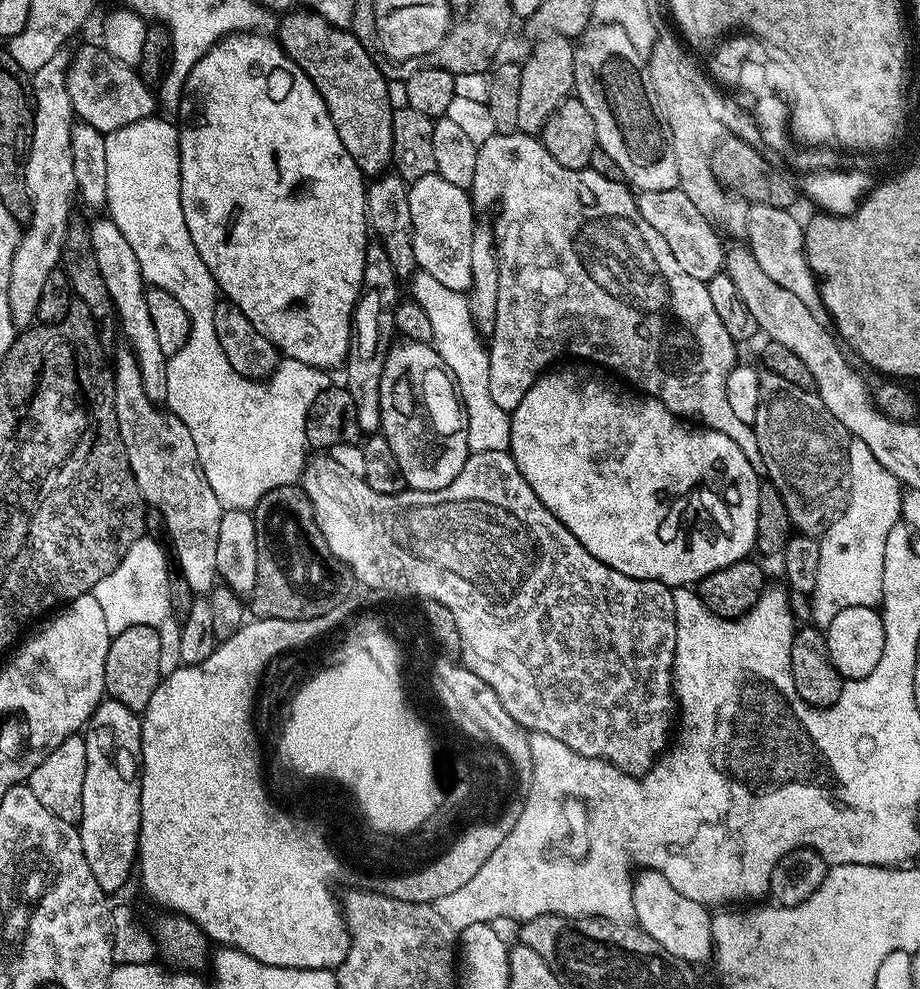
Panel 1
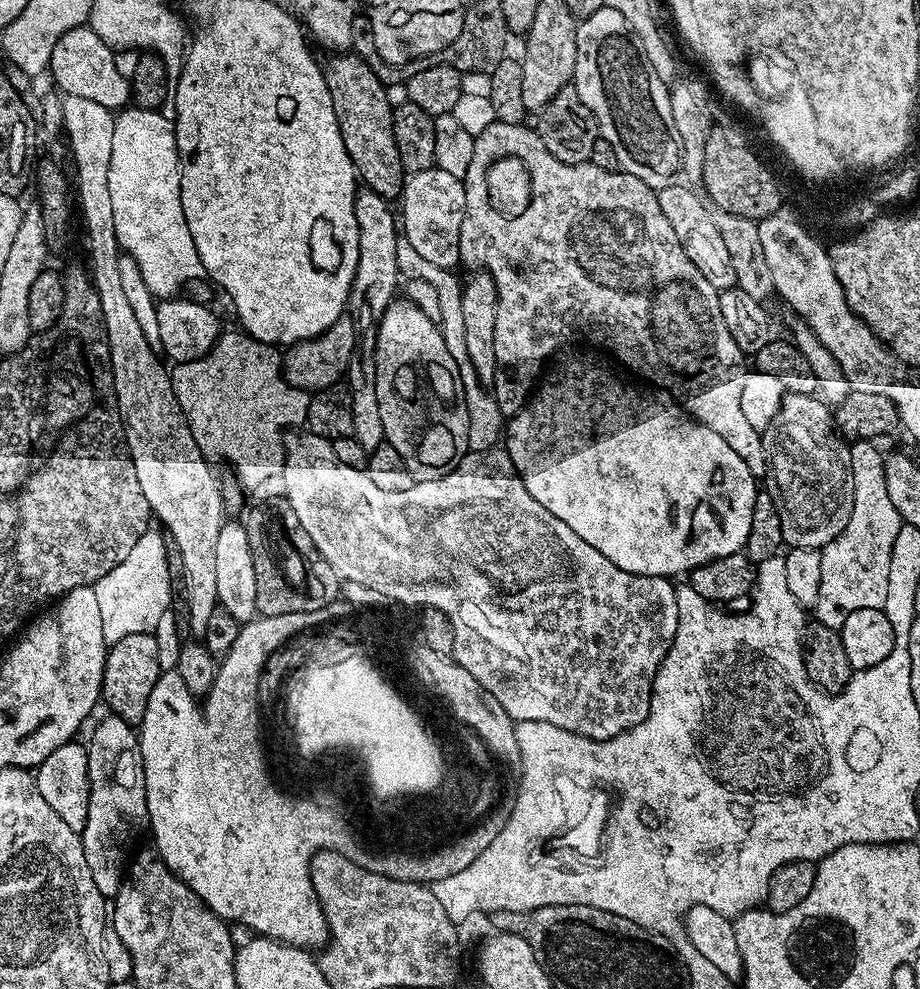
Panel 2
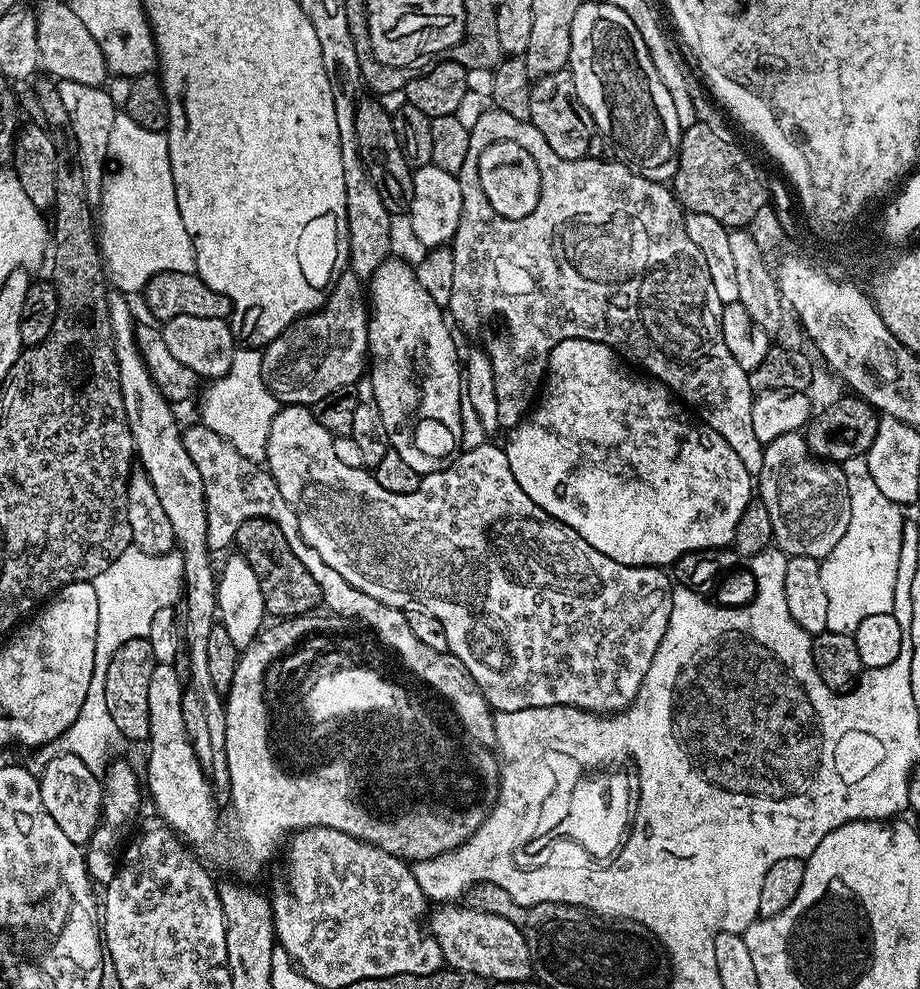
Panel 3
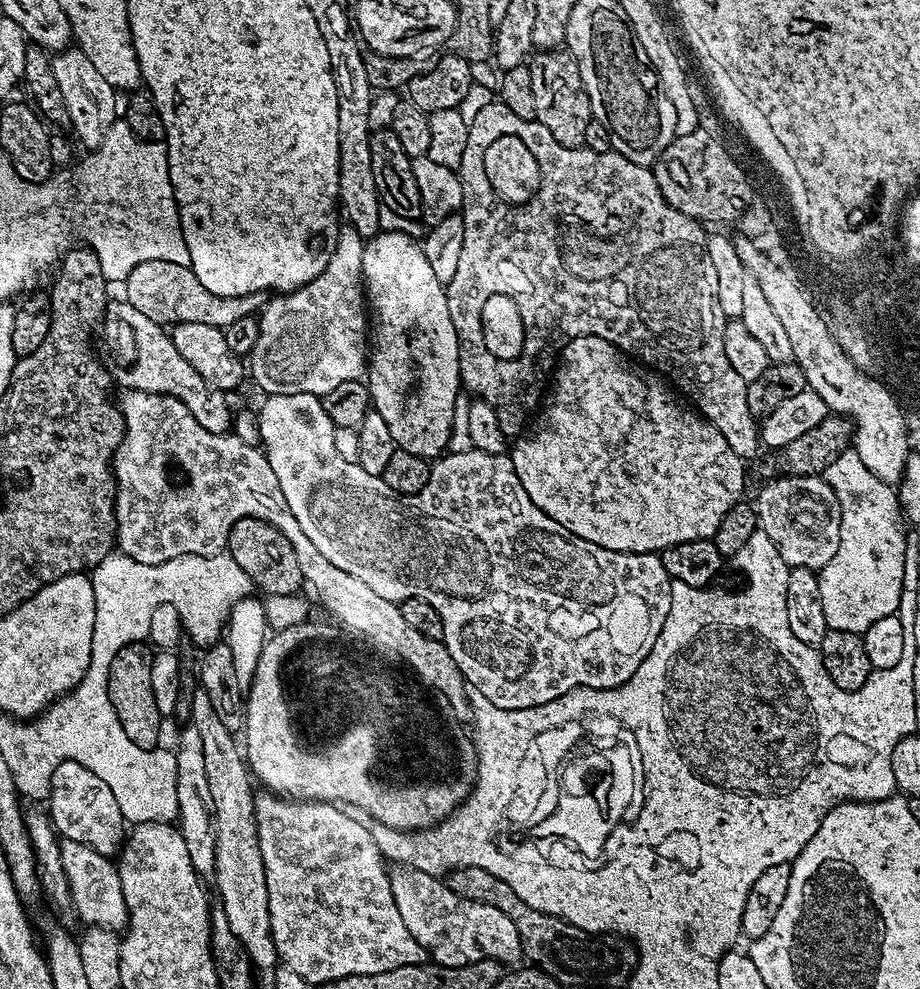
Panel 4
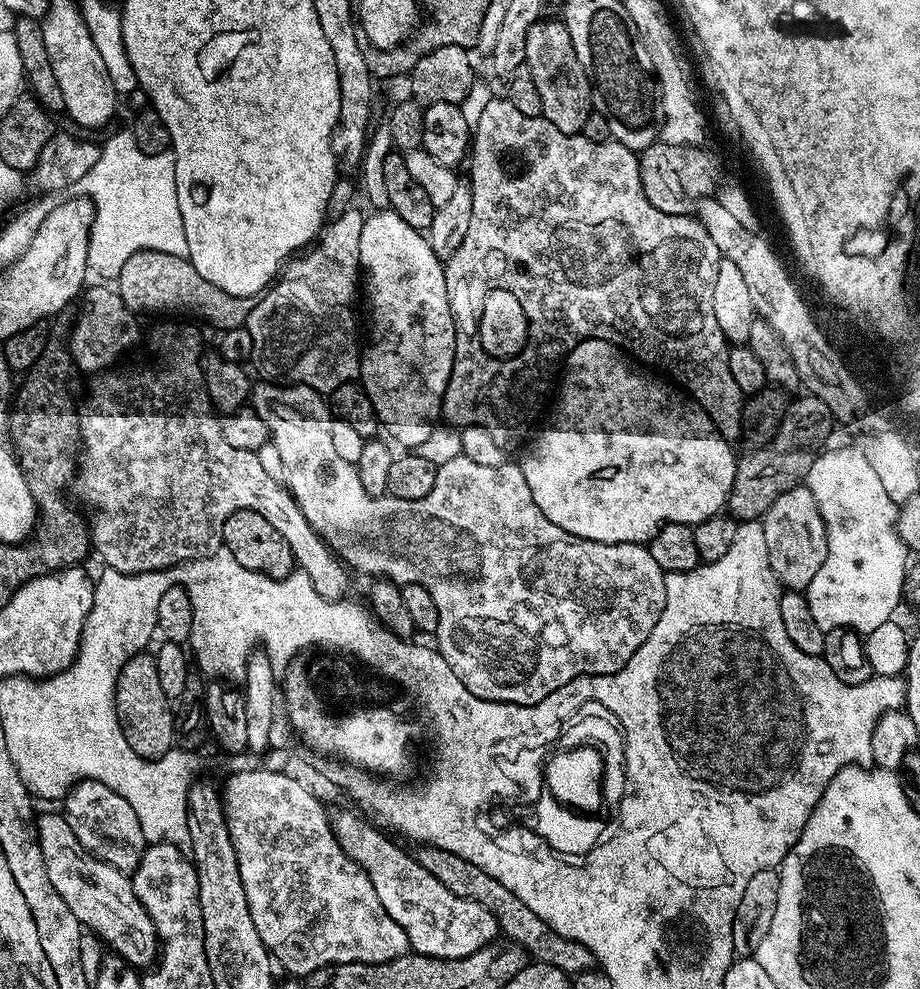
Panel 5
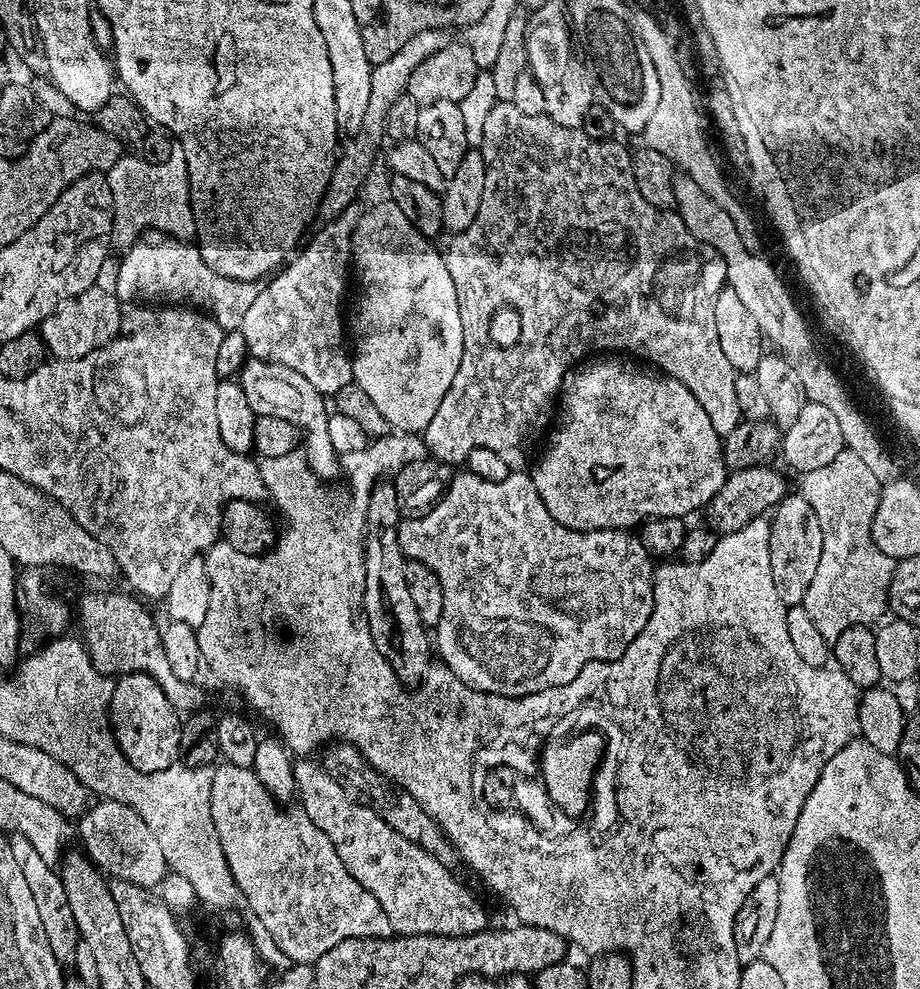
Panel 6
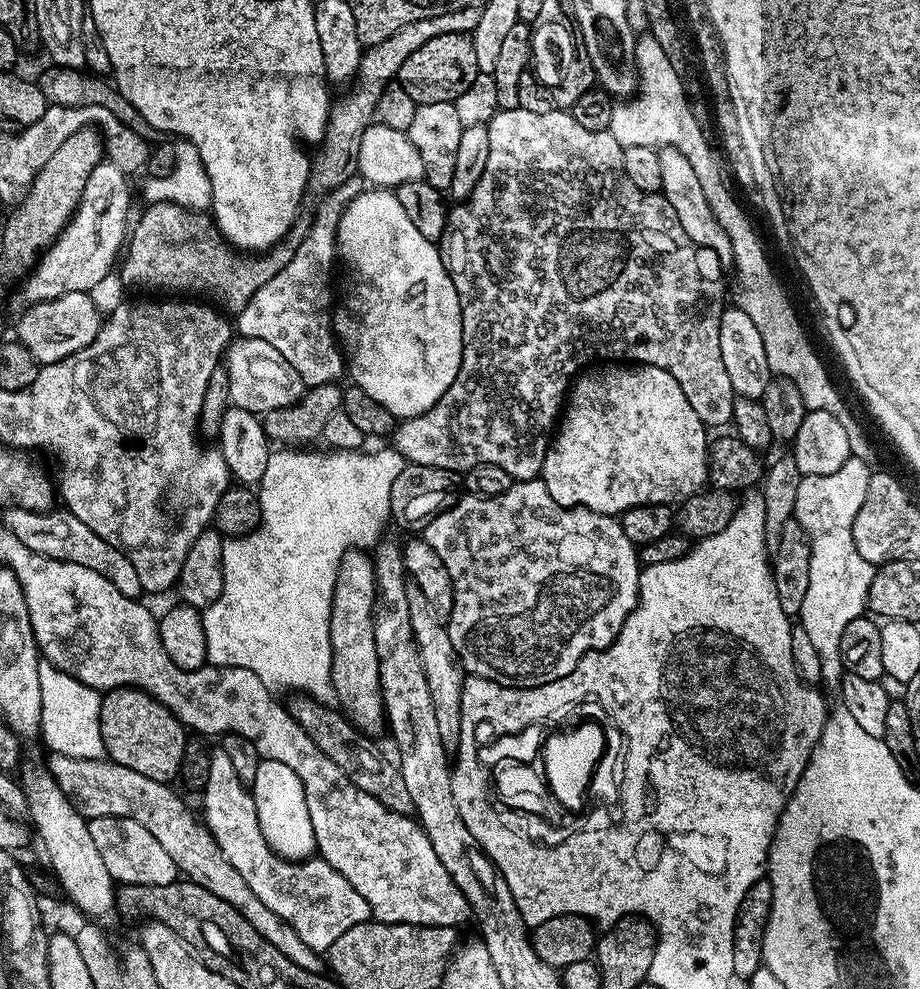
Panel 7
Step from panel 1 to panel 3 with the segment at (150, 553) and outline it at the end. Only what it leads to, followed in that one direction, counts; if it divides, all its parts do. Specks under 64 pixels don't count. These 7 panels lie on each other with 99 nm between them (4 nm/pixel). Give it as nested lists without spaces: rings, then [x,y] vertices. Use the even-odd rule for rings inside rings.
[[[138,547],[127,548],[102,574],[90,581],[94,594],[98,594],[98,638],[94,654],[94,678],[90,678],[90,690],[86,690],[86,702],[78,710],[78,718],[62,733],[58,741],[60,752],[82,758],[91,772],[103,773],[113,755],[112,743],[118,740],[120,731],[110,718],[106,707],[106,666],[122,642],[138,640],[148,635],[148,624],[162,607],[173,607],[181,599],[184,582],[184,561],[179,551],[150,554]]]

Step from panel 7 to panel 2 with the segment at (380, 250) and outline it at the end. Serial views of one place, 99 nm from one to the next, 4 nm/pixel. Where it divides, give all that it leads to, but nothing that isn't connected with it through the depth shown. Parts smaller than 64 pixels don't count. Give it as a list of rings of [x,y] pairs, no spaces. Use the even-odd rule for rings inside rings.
[[[405,298],[393,300],[392,305],[386,310],[386,314],[382,314],[380,323],[376,325],[376,389],[378,390],[378,410],[382,410],[382,426],[384,427],[386,443],[394,446],[394,450],[398,450],[398,454],[402,454],[402,462],[406,462],[406,466],[410,469],[412,475],[416,477],[417,481],[437,480],[446,474],[450,474],[460,465],[460,459],[469,453],[468,415],[466,414],[466,402],[464,401],[460,373],[454,358],[450,358],[450,350],[446,350],[446,342],[444,341],[444,335],[440,333],[439,323],[431,321],[411,301]]]

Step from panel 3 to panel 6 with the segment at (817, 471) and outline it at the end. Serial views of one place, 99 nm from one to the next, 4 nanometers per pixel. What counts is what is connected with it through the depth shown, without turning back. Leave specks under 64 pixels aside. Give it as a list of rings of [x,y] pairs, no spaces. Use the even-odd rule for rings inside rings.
[[[785,496],[770,516],[770,574],[774,577],[778,598],[782,598],[785,606],[803,605],[806,590],[810,590],[810,582],[814,582],[821,558],[822,526],[818,522],[818,514],[814,514],[804,496]]]

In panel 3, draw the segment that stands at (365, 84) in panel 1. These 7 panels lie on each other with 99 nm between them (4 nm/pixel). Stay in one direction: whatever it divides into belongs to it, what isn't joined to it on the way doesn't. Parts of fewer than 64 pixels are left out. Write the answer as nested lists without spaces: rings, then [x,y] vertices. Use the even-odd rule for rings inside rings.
[[[361,99],[356,105],[354,130],[358,134],[358,150],[362,162],[368,166],[368,173],[378,186],[378,194],[382,194],[382,202],[386,202],[386,210],[393,214],[404,214],[412,207],[414,169],[406,162],[406,154],[402,154],[402,146],[398,142],[398,134],[394,134],[392,112],[384,109],[379,99]]]

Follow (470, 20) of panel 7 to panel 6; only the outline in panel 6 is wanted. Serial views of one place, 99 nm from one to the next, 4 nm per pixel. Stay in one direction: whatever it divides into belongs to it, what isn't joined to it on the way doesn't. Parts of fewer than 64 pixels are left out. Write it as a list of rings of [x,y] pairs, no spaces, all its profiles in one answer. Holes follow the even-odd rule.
[[[431,28],[422,30],[422,34],[414,34],[398,54],[386,58],[386,62],[375,65],[370,78],[370,103],[366,105],[366,114],[362,117],[362,126],[359,132],[353,132],[347,137],[348,141],[343,141],[342,151],[337,155],[336,162],[332,166],[330,182],[326,186],[324,196],[320,199],[320,205],[316,207],[314,224],[317,229],[325,228],[342,210],[346,210],[351,204],[357,203],[356,195],[360,192],[360,187],[368,180],[368,175],[372,172],[372,167],[376,164],[376,151],[380,148],[380,143],[385,143],[384,119],[386,113],[390,111],[390,105],[398,102],[400,96],[405,95],[410,82],[410,74],[430,58],[430,54],[438,54],[446,45],[453,43],[454,36],[449,29]]]

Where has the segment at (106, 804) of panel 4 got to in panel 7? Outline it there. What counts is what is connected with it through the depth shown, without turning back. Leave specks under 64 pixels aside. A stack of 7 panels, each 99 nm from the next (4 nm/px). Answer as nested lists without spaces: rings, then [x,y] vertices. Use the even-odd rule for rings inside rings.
[[[94,818],[88,821],[90,838],[94,838],[94,846],[98,846],[98,854],[102,854],[102,862],[106,862],[106,870],[110,870],[113,881],[125,884],[145,884],[146,886],[166,886],[178,879],[176,863],[162,850],[158,838],[146,830],[146,826],[138,826],[130,818]]]

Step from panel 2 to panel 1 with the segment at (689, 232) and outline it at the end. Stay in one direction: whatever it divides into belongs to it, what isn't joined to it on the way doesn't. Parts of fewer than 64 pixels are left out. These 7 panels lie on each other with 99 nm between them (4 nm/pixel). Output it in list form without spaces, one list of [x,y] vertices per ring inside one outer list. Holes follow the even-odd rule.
[[[679,187],[657,192],[640,192],[636,196],[636,205],[642,218],[646,218],[646,222],[650,222],[650,226],[654,226],[658,234],[662,234],[662,238],[666,238],[666,246],[670,246],[674,258],[678,258],[678,266],[682,266],[682,270],[686,270],[690,278],[707,282],[721,275],[726,251],[725,244],[720,242],[721,233]]]

